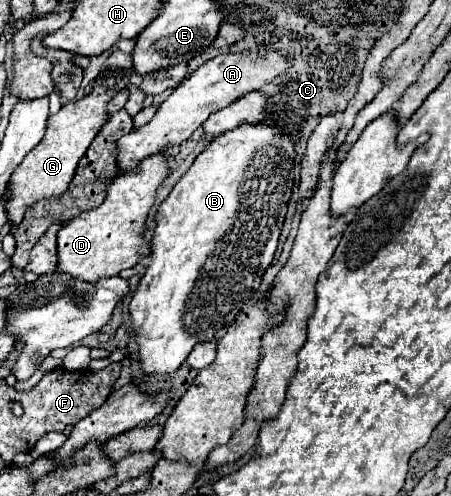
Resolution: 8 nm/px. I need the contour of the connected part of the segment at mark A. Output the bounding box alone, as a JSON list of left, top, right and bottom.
[119,50,291,172]

